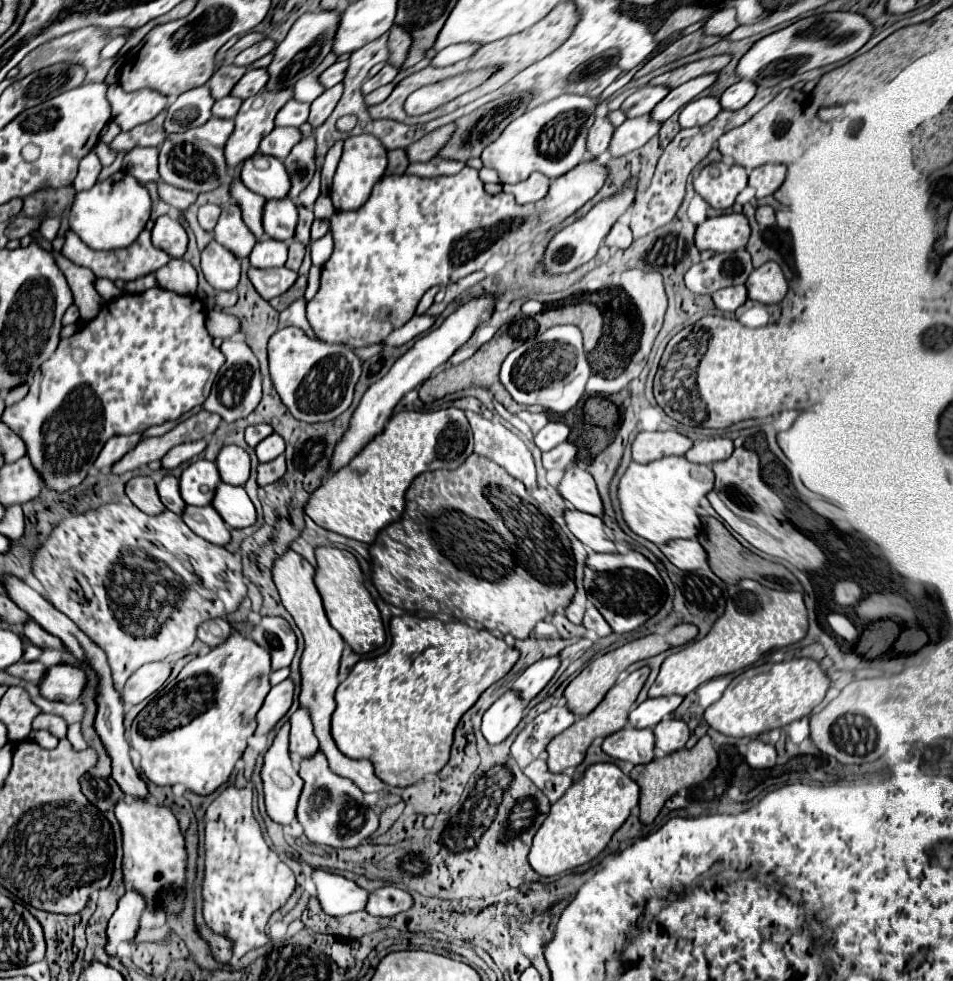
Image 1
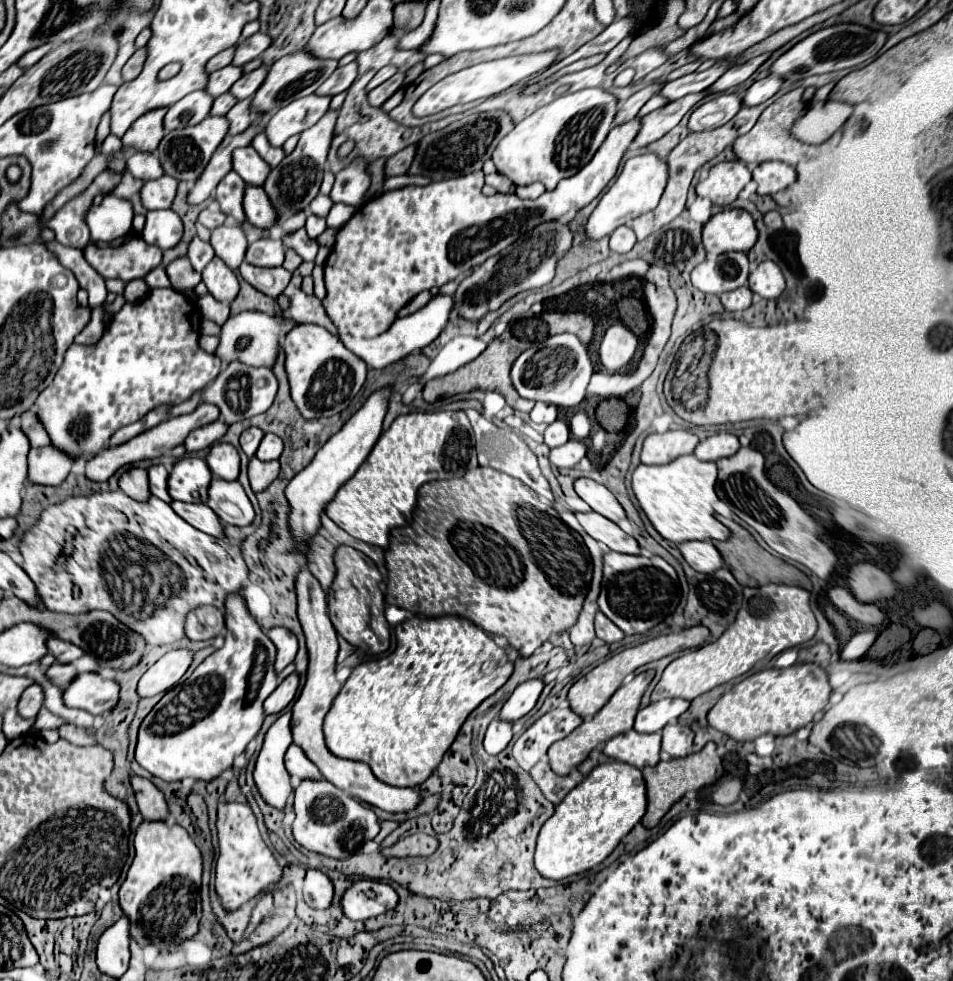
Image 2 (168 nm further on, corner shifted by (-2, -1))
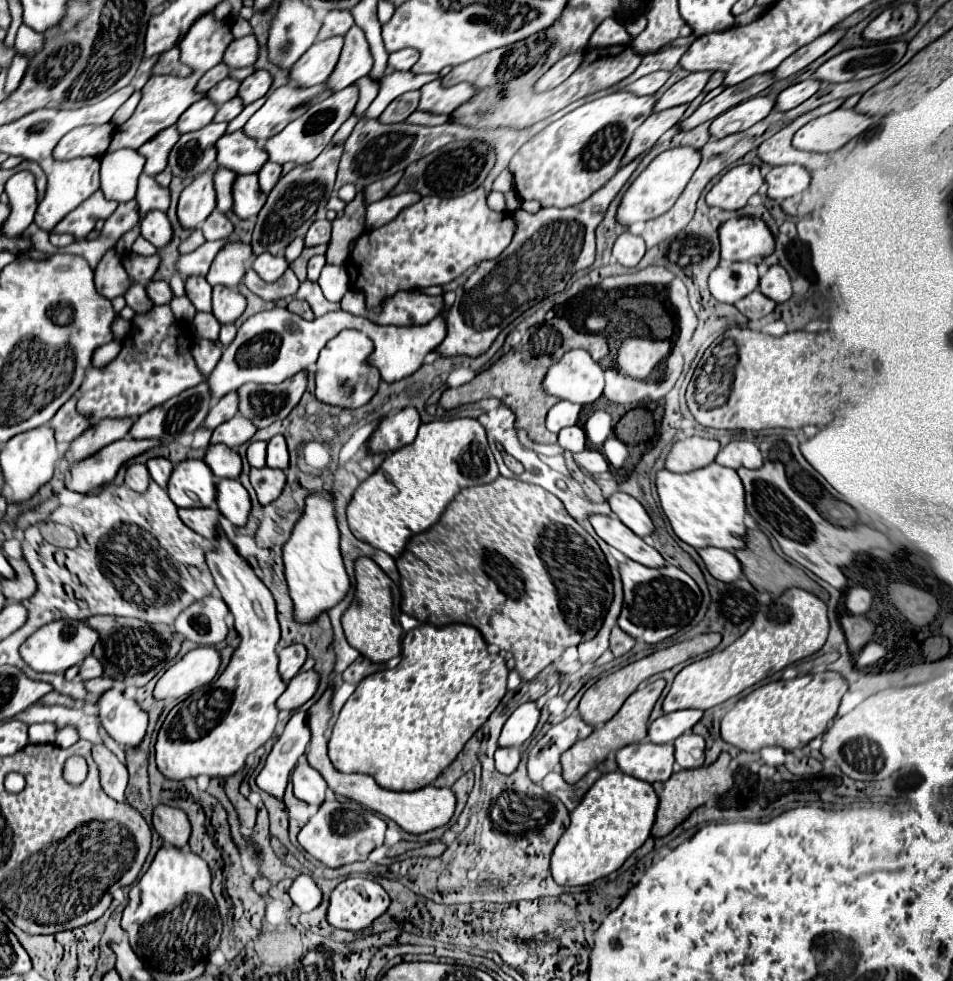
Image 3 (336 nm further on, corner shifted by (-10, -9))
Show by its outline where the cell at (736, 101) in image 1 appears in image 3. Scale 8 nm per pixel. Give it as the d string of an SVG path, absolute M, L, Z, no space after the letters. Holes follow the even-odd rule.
M807 79L807 81L801 81L801 83L795 83L791 87L787 87L779 97L777 97L777 103L775 103L775 109L777 111L789 111L797 105L801 105L803 101L807 101L809 97L813 97L821 87L821 81L817 79Z

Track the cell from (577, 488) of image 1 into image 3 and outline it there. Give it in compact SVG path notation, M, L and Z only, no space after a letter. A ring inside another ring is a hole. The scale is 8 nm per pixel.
M613 493L609 497L609 503L611 503L613 511L617 513L617 517L627 527L631 527L631 531L635 531L637 535L647 537L647 535L655 533L655 525L653 525L651 515L635 497L631 497L627 493Z

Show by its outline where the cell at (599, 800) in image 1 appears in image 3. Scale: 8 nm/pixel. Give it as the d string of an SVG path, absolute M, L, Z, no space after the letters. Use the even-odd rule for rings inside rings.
M621 771L605 773L599 781L595 781L579 807L571 813L571 825L561 835L551 857L553 879L559 885L575 887L589 885L617 871L649 837L655 811L657 795L649 783Z

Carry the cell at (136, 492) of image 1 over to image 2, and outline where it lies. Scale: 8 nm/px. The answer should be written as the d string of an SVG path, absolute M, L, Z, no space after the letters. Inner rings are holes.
M129 469L121 475L119 479L119 487L125 495L129 495L131 499L145 503L151 497L151 489L149 489L149 479L147 479L147 471L143 469Z

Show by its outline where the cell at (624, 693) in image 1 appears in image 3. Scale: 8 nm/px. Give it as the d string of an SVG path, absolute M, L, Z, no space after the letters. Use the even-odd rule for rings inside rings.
M657 679L653 683L649 683L647 687L643 689L637 689L625 703L623 707L619 709L619 713L607 721L603 727L595 729L587 739L575 743L569 751L563 753L561 757L561 767L563 767L563 779L567 783L577 783L585 773L589 773L591 769L595 769L599 763L603 763L607 759L607 755L611 751L617 751L625 745L631 745L631 743L639 743L647 737L647 723L649 723L649 715L653 711L653 705L657 703L657 699L661 697L665 689L665 679Z

